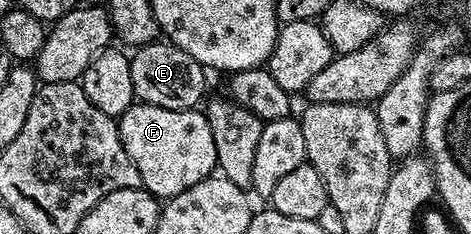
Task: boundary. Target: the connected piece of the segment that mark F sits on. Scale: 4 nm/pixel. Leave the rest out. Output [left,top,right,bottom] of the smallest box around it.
[117,102,217,198]

